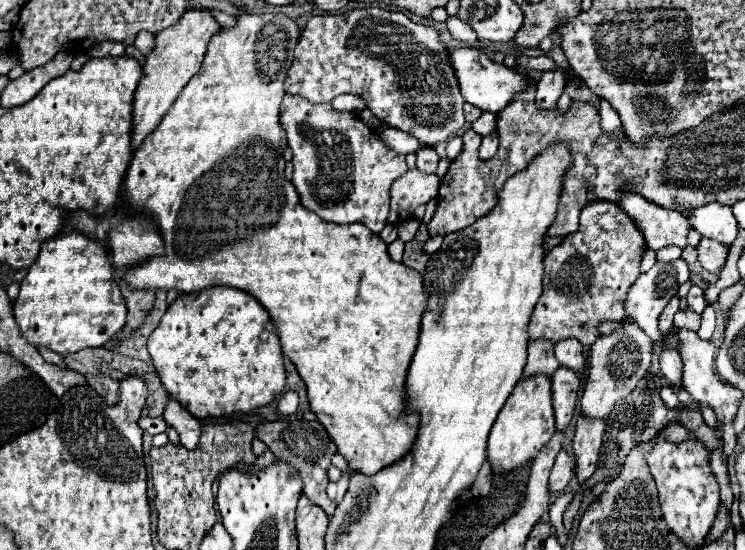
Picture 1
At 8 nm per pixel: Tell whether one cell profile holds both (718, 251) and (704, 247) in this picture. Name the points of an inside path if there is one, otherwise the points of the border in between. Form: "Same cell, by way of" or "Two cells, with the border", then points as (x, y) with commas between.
Same cell, by way of (704, 251)

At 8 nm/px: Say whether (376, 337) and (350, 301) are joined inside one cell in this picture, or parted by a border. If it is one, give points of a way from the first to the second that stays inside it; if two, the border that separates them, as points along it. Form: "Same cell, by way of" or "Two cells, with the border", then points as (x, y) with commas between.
Same cell, by way of (375, 338), (360, 321)

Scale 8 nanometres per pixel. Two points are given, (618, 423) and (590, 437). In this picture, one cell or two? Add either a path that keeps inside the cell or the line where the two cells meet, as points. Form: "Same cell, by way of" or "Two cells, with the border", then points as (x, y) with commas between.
Two cells, with the border (582, 484), (585, 483), (595, 473), (599, 452), (602, 446), (602, 439), (606, 430), (606, 419)

